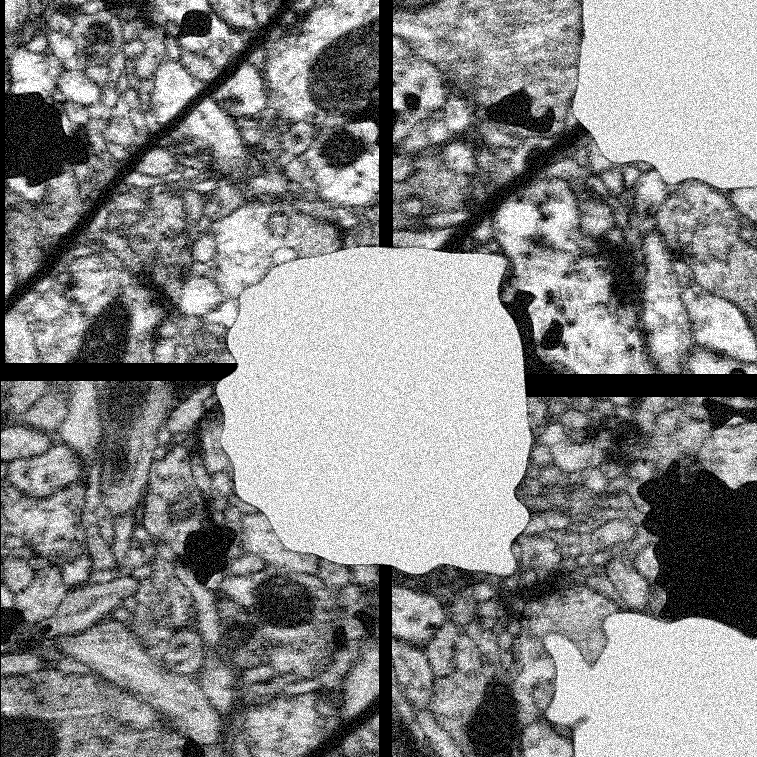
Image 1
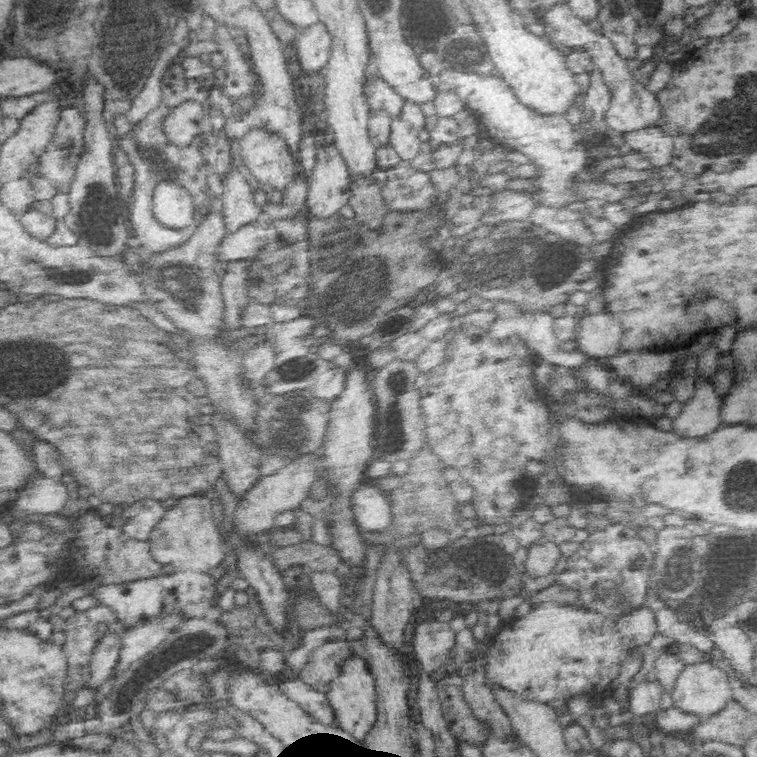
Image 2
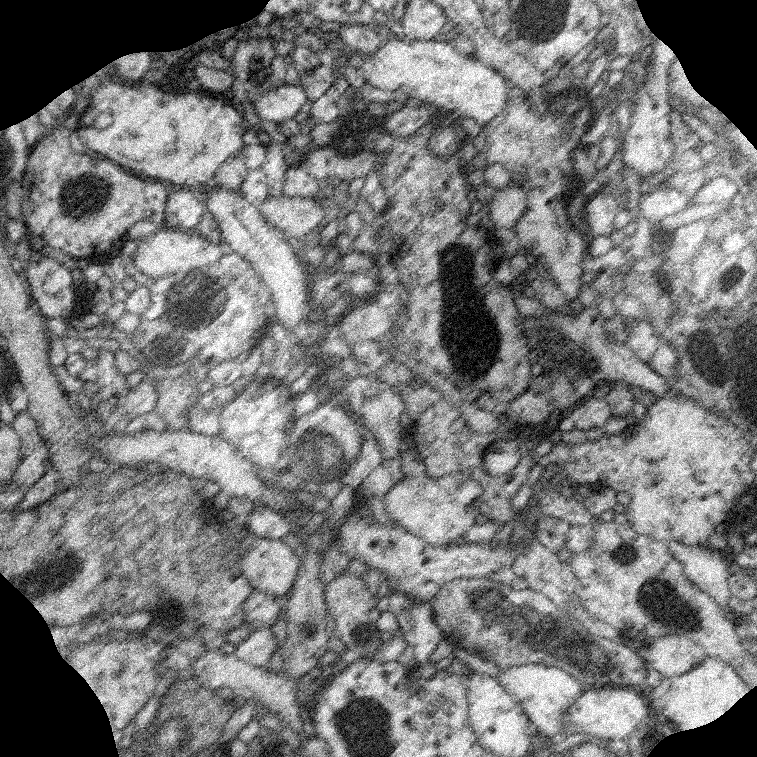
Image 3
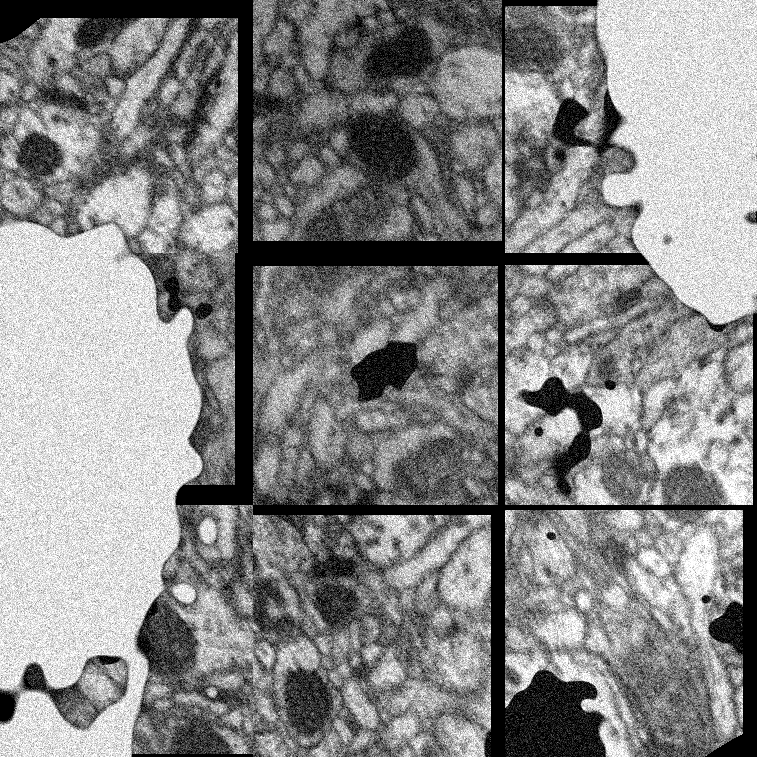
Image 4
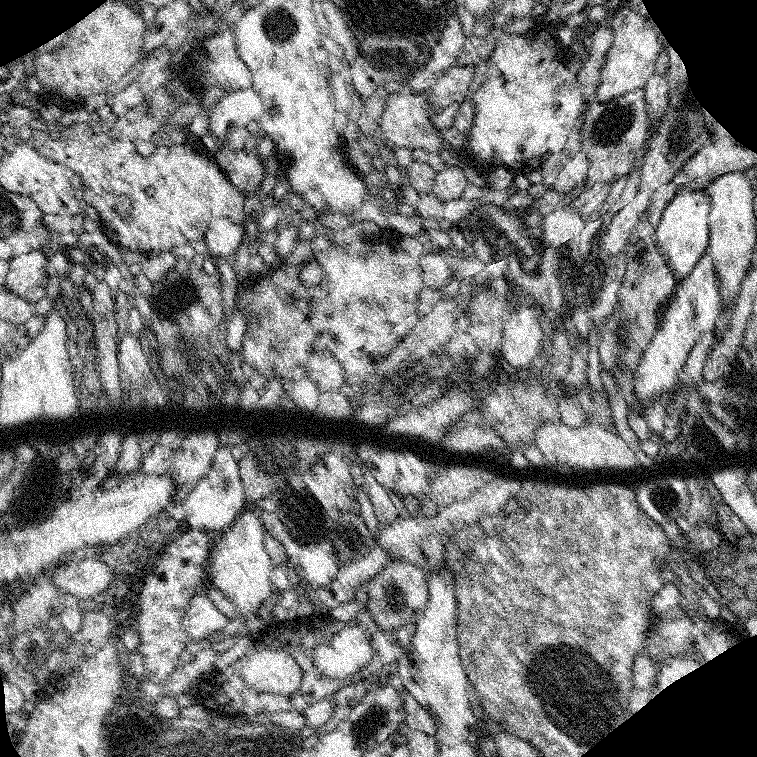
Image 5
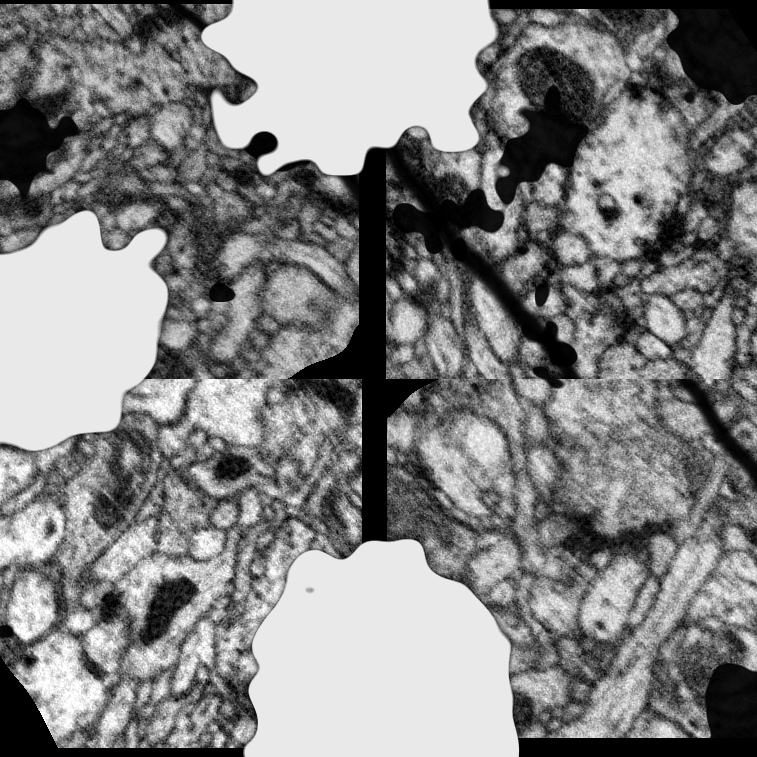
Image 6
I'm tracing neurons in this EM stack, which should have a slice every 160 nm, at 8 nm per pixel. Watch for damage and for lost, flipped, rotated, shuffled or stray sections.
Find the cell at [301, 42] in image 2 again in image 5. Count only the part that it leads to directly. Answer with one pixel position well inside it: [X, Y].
[88, 578]

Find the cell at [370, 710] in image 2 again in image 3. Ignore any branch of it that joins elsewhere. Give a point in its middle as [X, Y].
[545, 693]

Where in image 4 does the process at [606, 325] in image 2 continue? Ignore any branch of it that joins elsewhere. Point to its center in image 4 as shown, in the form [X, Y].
[215, 227]

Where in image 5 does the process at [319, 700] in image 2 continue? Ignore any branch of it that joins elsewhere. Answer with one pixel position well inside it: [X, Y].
[698, 296]

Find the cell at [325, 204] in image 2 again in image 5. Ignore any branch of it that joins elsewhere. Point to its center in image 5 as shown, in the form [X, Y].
[220, 494]

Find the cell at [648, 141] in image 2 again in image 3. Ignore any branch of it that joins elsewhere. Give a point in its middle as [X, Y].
[425, 19]

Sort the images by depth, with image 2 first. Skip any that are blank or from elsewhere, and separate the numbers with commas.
2, 5, 1, 3, 6, 4

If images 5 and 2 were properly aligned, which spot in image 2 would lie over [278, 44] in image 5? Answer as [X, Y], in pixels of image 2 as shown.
[733, 466]

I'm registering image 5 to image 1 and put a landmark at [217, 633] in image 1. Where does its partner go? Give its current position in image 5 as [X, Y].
[363, 572]

